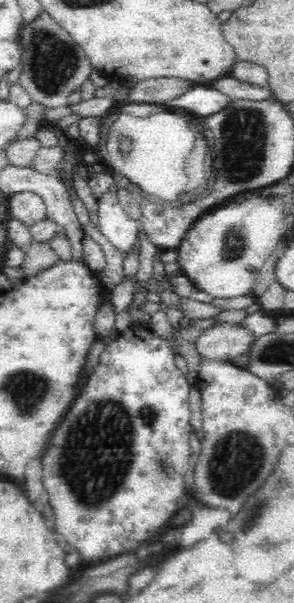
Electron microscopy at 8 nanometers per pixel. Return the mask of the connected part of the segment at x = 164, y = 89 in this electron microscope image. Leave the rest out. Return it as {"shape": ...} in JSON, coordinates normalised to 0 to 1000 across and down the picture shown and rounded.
{"shape":[[[548,126],[469,134],[449,151],[442,169],[575,171],[605,161],[619,161],[667,136],[619,128]]]}

